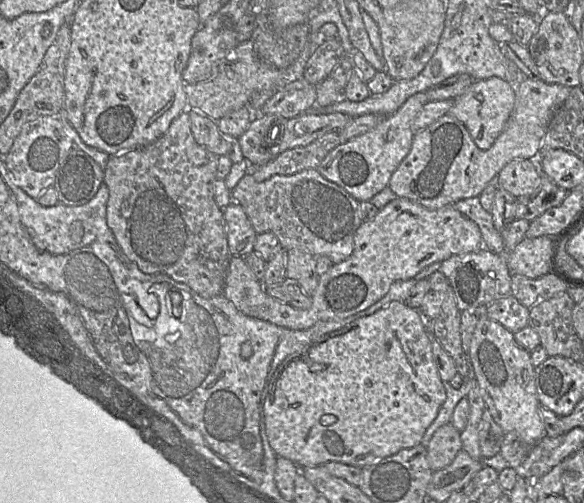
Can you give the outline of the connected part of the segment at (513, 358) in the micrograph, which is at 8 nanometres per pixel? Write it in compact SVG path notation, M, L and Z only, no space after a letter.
M489 318L480 321L471 339L469 357L486 408L505 433L516 432L522 444L530 447L547 436L539 413L531 354L515 341L514 334Z

